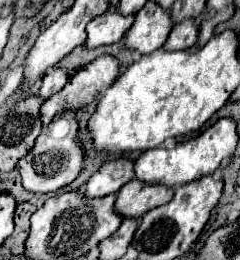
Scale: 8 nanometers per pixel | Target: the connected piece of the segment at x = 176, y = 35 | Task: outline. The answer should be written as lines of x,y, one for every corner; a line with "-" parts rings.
187,18
173,26
163,48
165,50
187,50
197,44
197,34
199,34
199,28
195,24
195,18

